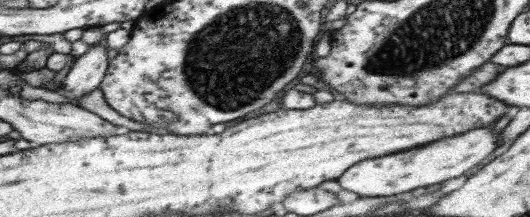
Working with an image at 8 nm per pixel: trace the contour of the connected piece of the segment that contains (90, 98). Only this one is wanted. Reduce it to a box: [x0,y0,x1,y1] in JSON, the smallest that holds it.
[76,88,148,132]

